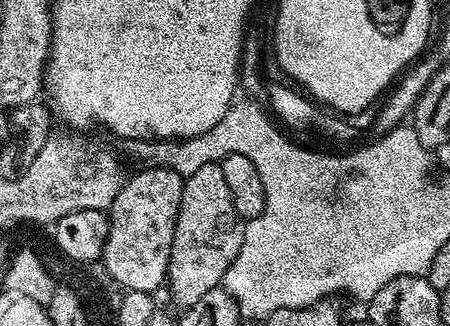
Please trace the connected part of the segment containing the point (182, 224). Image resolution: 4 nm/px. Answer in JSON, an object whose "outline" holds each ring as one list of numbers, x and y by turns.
{"outline":[[221,163,201,165,199,171,185,177,166,281,177,309,196,304,205,293,217,289,225,281,228,268,239,255,245,231,245,221,232,204]]}

